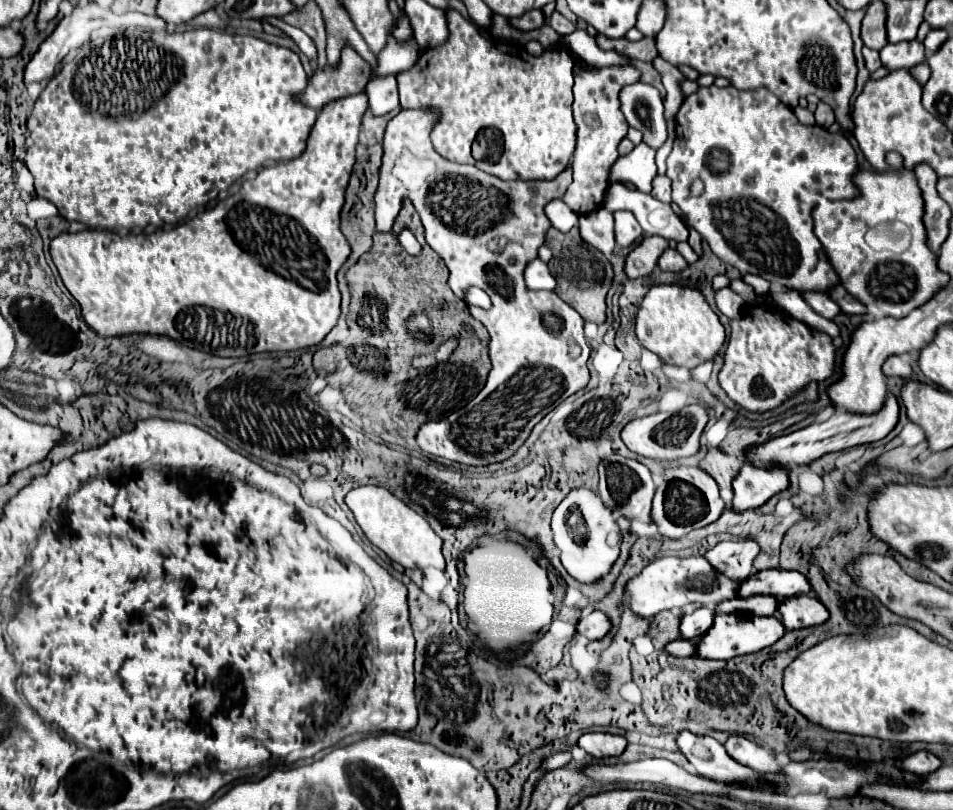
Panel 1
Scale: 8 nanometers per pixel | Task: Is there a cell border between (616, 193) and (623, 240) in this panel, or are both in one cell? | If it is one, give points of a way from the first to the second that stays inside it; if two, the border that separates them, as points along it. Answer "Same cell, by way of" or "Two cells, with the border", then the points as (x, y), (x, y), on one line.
Two cells, with the border (614, 213), (618, 212), (619, 210), (628, 210), (629, 212), (632, 212), (633, 216), (637, 219), (639, 226), (643, 229), (643, 235)

